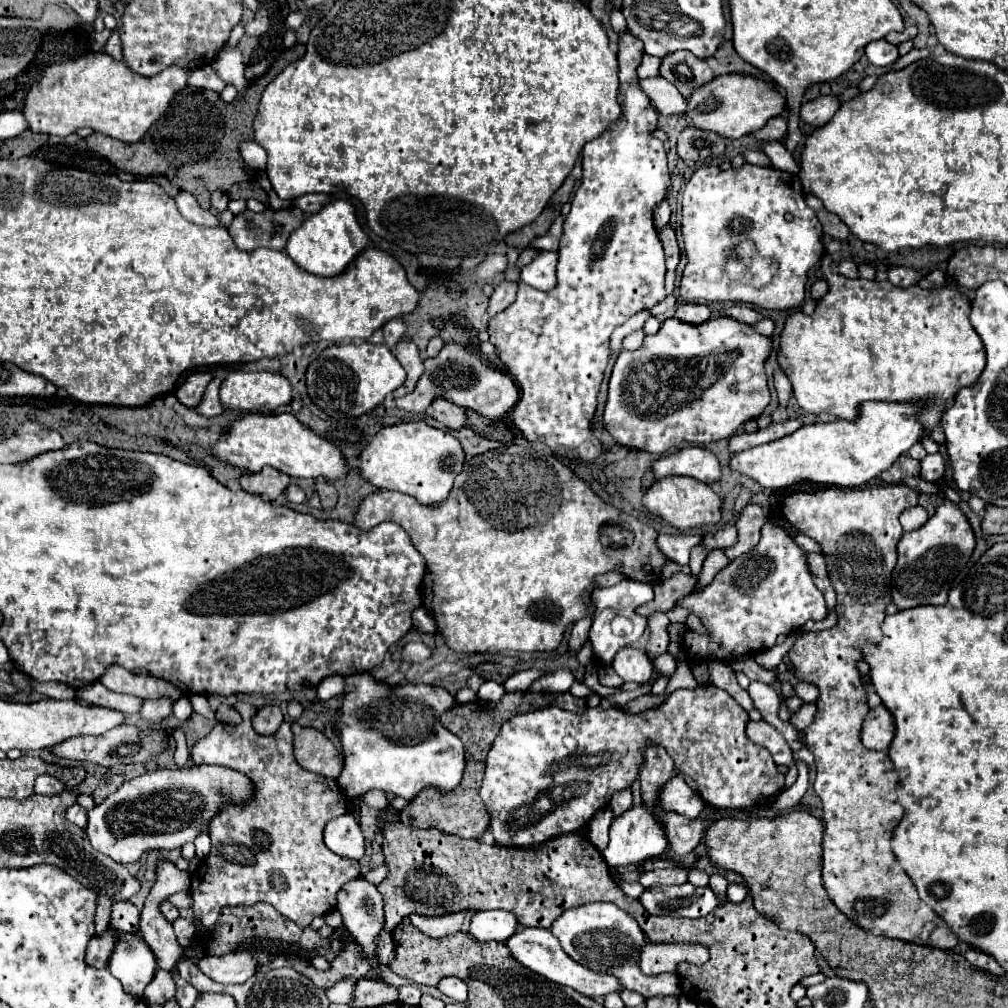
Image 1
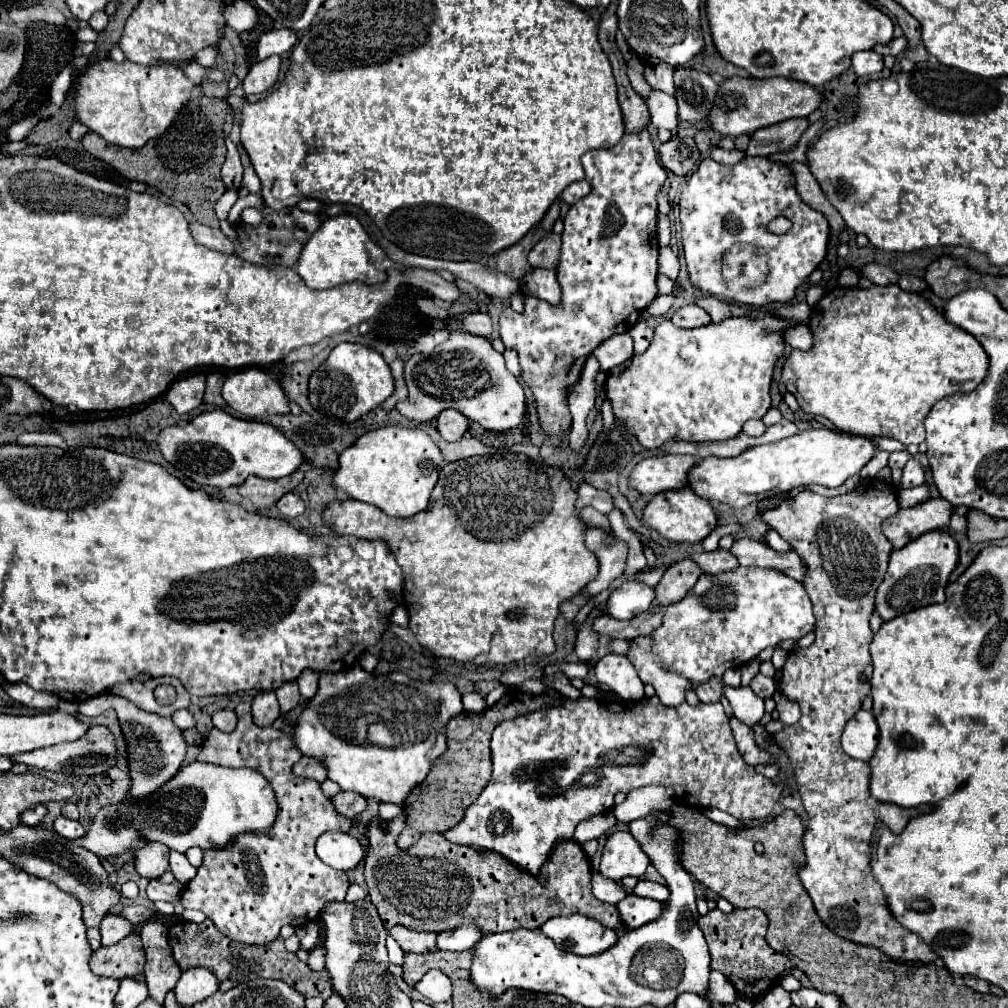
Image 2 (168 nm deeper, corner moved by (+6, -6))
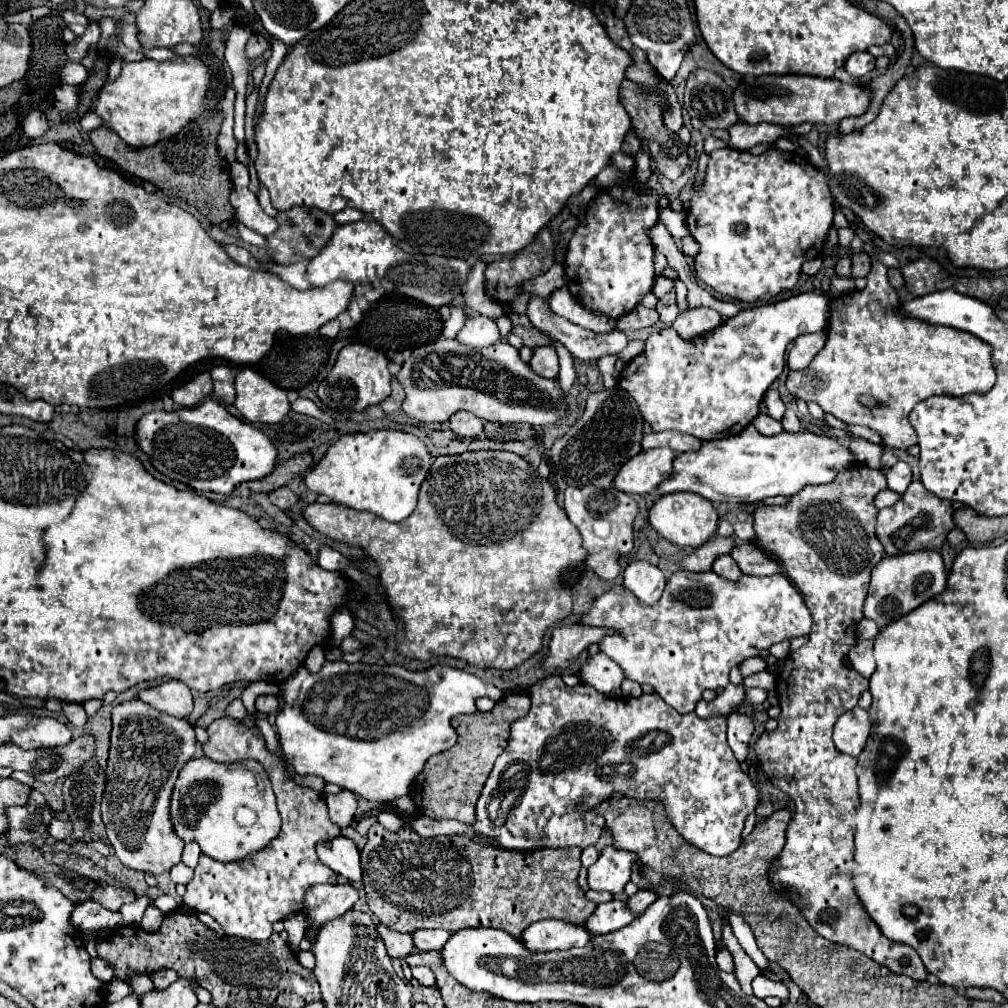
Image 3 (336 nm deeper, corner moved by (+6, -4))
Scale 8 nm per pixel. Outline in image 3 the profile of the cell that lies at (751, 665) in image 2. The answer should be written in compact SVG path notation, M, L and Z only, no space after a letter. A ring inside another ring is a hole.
M728 685L714 701L700 701L696 705L696 715L698 717L712 717L712 715L730 715L734 707L744 699L744 687L742 685Z

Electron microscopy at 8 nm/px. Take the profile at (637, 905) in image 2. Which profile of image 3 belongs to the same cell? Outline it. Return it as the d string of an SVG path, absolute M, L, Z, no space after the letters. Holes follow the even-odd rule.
M612 899L608 903L600 903L596 907L596 913L592 913L592 917L588 919L588 923L584 923L584 927L588 927L594 935L612 933L612 931L618 931L618 929L630 925L636 917L638 915L630 911L626 901Z

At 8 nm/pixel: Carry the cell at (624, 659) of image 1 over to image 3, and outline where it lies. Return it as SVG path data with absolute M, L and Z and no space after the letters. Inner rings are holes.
M596 653L580 667L580 681L592 685L600 693L610 693L618 689L624 679L626 675L622 667L618 667L618 663L604 653Z

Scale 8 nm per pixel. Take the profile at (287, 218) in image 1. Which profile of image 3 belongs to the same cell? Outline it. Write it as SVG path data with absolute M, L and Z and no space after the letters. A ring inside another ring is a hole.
M292 207L288 211L278 211L276 215L278 229L266 237L268 241L268 259L278 265L292 265L304 259L312 259L318 255L320 247L330 239L332 231L336 229L336 221L332 215L324 211L316 211L316 207Z

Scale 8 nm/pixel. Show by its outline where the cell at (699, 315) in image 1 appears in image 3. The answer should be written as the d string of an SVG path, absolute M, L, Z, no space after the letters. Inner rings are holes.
M696 307L696 309L686 309L676 317L672 327L684 337L684 339L694 339L698 335L704 335L712 331L712 327L718 327L722 323L720 313L708 307Z

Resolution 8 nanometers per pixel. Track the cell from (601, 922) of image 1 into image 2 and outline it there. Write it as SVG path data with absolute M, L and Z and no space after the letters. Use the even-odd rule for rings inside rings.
M584 915L548 919L540 931L550 937L562 951L576 955L596 955L604 949L610 949L618 941L614 929Z

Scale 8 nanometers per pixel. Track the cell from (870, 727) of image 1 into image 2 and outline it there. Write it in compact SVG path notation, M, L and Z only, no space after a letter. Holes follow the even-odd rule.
M858 711L844 727L840 745L848 757L868 761L878 745L878 725L872 713Z

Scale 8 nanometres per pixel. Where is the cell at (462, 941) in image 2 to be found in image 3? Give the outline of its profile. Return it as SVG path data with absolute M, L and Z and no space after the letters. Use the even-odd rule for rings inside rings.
M428 929L428 931L414 931L414 943L416 943L416 949L420 951L430 951L430 949L442 949L448 939L452 937L450 931L444 931L444 929Z

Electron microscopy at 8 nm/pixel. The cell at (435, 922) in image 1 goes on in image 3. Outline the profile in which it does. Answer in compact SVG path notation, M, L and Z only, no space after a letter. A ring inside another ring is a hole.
M378 925L378 931L380 931L380 937L384 939L384 945L386 945L390 957L400 959L400 957L406 957L406 955L410 955L414 951L412 933L392 931L390 927L384 927L384 925Z

